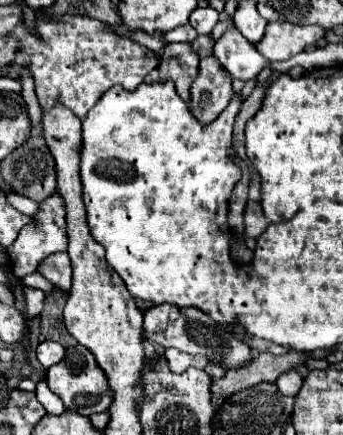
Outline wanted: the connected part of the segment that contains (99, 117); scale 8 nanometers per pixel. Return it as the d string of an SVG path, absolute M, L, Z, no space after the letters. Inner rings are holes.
M152 82L152 84L140 84L138 90L126 92L122 86L110 88L102 98L90 108L88 116L82 120L82 146L80 146L80 180L82 180L82 200L86 206L86 222L90 228L92 238L104 246L108 264L122 276L126 282L126 288L134 298L150 300L154 304L172 304L178 308L194 306L200 308L204 314L210 314L220 324L234 324L236 316L244 312L244 304L254 300L254 288L258 282L250 280L250 268L238 266L230 260L230 242L232 234L228 228L228 198L232 194L232 188L242 178L242 170L228 158L228 146L232 140L232 128L234 118L242 106L242 94L234 92L234 98L230 100L226 118L218 118L208 126L200 126L200 122L190 114L188 104L176 94L174 82Z

